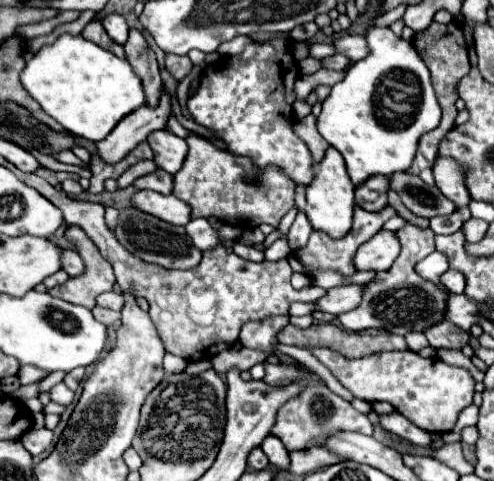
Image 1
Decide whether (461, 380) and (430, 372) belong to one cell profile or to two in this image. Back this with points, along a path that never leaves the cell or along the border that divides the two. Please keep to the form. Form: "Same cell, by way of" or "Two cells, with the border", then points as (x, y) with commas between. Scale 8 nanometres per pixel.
Same cell, by way of (443, 383)

